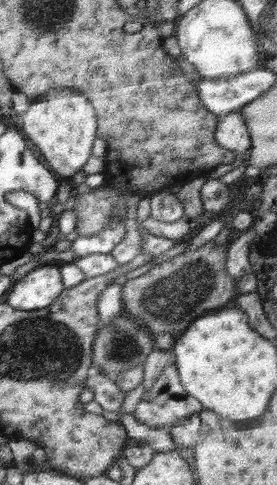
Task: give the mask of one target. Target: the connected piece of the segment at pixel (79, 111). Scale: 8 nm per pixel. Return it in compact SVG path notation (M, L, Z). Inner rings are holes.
M55 88L49 96L43 94L41 100L35 100L37 102L31 102L29 108L18 117L22 131L58 175L62 178L73 176L89 160L95 142L97 116L93 104L73 88Z

